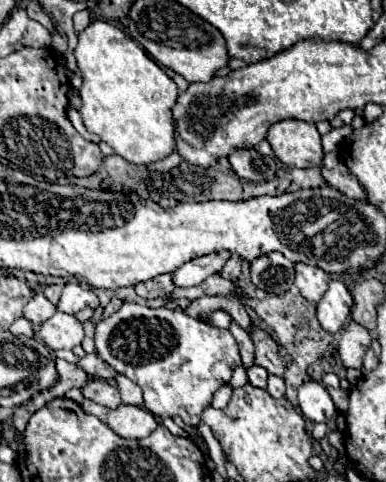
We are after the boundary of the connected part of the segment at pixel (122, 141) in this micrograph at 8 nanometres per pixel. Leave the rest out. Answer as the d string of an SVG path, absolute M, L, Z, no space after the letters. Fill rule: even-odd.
M106 20L90 22L78 34L78 46L74 50L78 68L82 74L80 98L82 98L82 118L90 132L98 134L100 140L110 144L116 154L132 164L152 164L174 152L174 124L172 124L172 106L178 98L178 88L174 80L146 54L146 50L126 36L118 26Z

